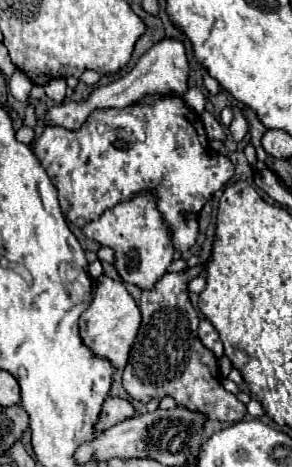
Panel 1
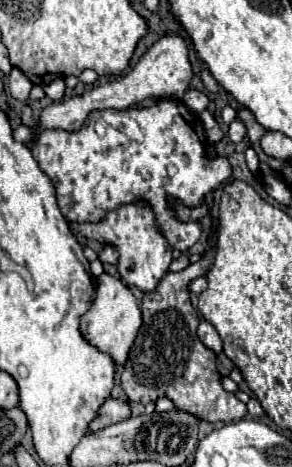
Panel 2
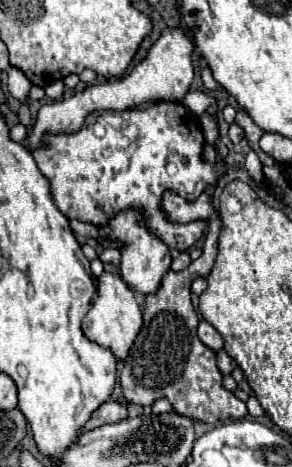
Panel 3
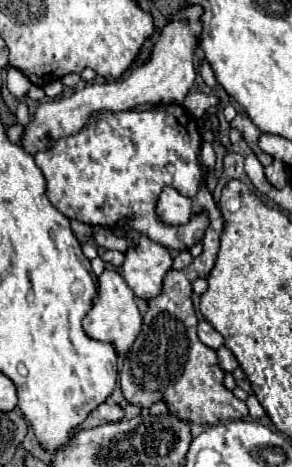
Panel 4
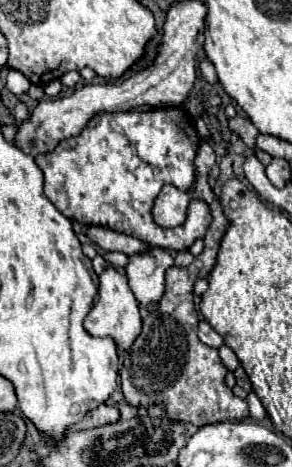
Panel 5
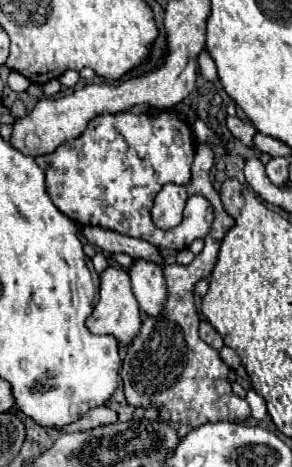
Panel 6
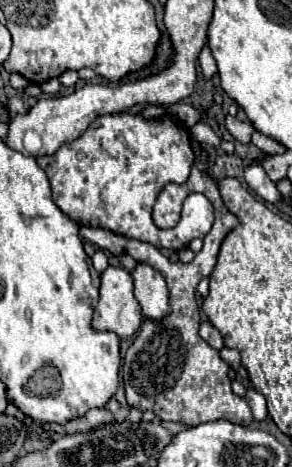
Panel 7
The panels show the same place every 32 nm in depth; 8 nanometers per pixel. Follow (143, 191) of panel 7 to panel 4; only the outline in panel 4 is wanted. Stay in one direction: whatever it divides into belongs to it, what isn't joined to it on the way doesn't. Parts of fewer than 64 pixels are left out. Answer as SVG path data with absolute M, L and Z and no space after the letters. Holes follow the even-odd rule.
M158 104L148 110L136 112L126 110L118 114L104 114L98 112L98 116L90 116L92 126L84 126L78 134L66 136L54 142L52 148L40 150L34 154L34 160L38 168L42 170L46 182L48 182L48 198L52 204L66 216L76 218L90 226L114 226L118 218L122 216L134 216L132 226L152 240L164 244L170 250L190 250L198 240L202 240L204 230L210 224L205 214L196 214L185 225L170 226L160 222L156 214L156 202L164 186L176 188L182 196L194 198L200 190L200 184L208 180L208 170L200 164L198 152L202 146L202 134L198 130L196 118L192 118L180 104Z

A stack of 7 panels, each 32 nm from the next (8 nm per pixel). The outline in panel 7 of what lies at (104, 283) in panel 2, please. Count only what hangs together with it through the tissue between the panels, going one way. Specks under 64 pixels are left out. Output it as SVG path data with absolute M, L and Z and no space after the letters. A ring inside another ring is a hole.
M108 266L102 272L100 300L92 316L98 332L116 332L120 340L132 338L142 322L140 304L132 292L132 276L122 266Z

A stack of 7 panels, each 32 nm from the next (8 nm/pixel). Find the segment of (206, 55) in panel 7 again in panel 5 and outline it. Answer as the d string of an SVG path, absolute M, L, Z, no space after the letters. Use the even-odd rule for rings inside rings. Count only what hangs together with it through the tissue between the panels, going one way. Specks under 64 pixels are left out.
M202 58L202 62L200 62L200 74L202 74L202 78L204 78L208 84L216 84L216 82L218 82L216 72L214 72L214 66L212 66L206 58Z

